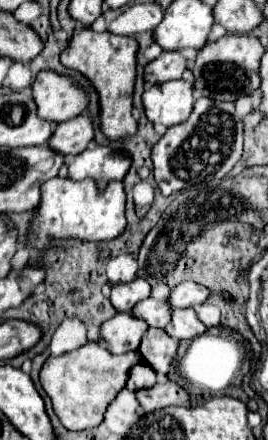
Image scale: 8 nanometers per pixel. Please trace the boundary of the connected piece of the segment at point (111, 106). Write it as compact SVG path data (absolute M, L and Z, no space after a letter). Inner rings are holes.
M77 24L75 34L69 40L69 46L63 56L63 66L81 72L95 88L99 96L101 132L111 142L117 142L123 136L133 136L137 132L137 122L131 114L131 98L133 98L133 82L135 82L135 52L137 52L135 38L115 36L111 32L97 34Z

